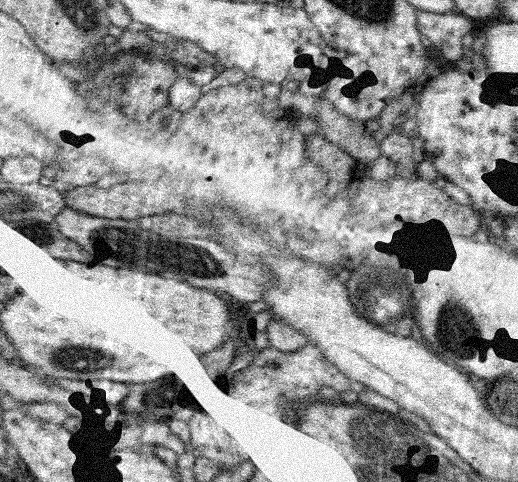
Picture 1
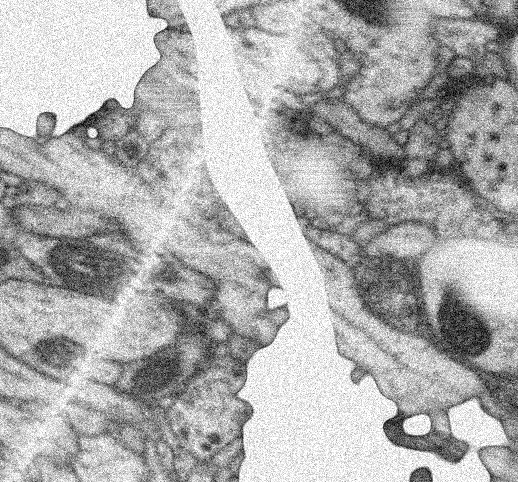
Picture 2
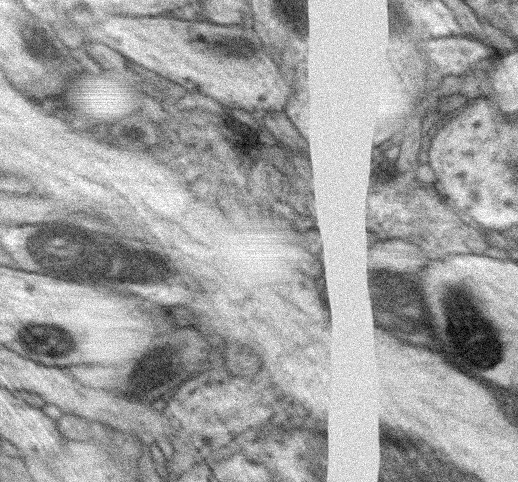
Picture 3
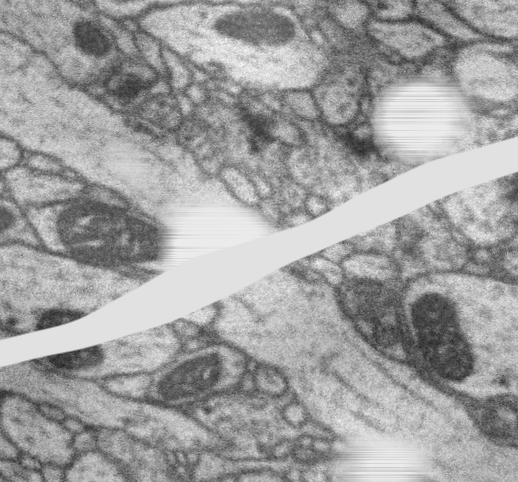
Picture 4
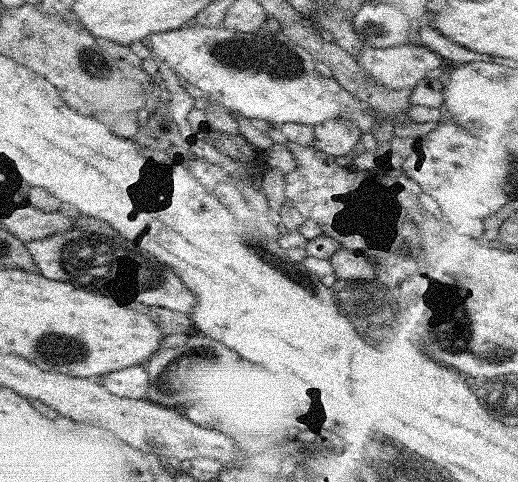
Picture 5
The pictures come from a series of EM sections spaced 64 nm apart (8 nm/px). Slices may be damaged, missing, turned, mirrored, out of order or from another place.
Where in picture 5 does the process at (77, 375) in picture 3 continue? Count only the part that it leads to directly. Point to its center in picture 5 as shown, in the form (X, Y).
(133, 382)

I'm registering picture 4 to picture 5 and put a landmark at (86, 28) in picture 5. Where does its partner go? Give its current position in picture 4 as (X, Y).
(87, 8)

